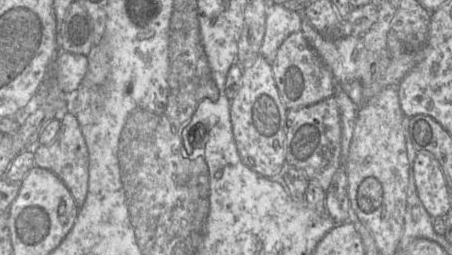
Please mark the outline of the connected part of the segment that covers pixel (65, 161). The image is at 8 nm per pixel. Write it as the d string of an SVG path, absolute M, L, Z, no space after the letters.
M66 113L61 120L59 133L49 145L37 144L30 152L34 153L35 166L53 172L67 186L76 206L80 209L85 203L89 181L89 154L82 130L77 118Z

